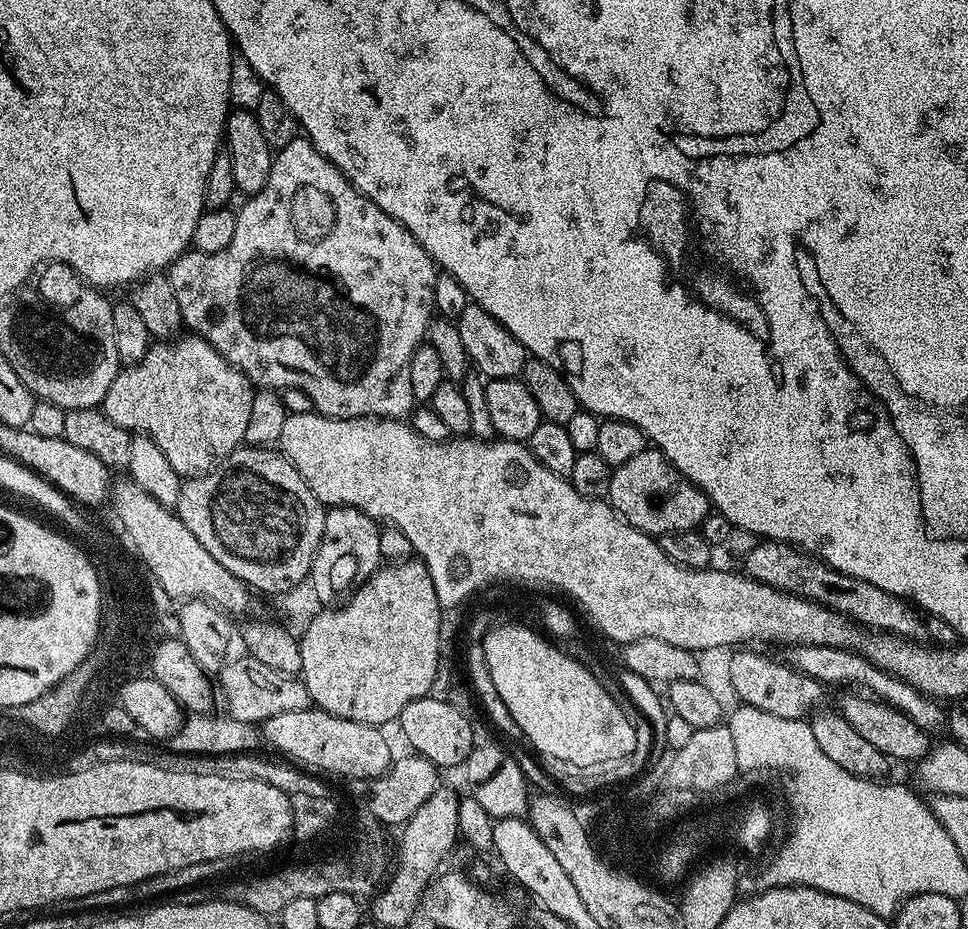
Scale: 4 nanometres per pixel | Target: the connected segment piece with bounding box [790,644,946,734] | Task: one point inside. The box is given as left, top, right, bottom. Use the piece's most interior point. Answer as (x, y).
(828, 665)

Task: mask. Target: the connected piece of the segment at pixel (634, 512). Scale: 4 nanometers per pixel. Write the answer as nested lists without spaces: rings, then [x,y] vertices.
[[[645,446],[642,454],[634,454],[630,462],[622,462],[622,466],[612,469],[606,500],[625,524],[653,538],[670,534],[670,530],[697,529],[712,510],[708,496],[651,446]]]

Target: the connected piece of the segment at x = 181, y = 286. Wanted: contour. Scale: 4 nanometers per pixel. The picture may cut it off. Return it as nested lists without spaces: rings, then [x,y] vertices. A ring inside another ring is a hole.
[[[297,138],[290,142],[290,146],[282,146],[278,149],[272,158],[272,169],[270,170],[270,178],[266,182],[266,186],[262,186],[262,190],[258,190],[253,196],[247,197],[243,202],[245,204],[241,208],[238,208],[238,211],[235,213],[236,225],[234,226],[234,236],[230,239],[230,244],[225,249],[218,250],[217,253],[202,253],[195,250],[183,252],[172,263],[171,268],[167,269],[166,275],[170,286],[174,286],[174,298],[178,298],[178,310],[180,311],[180,319],[183,327],[189,333],[198,335],[206,342],[210,342],[210,346],[214,346],[214,350],[218,350],[218,354],[222,354],[222,358],[226,358],[226,362],[233,364],[239,372],[245,372],[248,379],[252,381],[257,389],[283,390],[293,388],[294,390],[302,390],[302,393],[310,398],[313,409],[319,412],[321,416],[329,416],[330,418],[338,418],[339,420],[342,418],[358,418],[359,416],[383,416],[386,420],[398,420],[407,417],[414,408],[412,391],[410,390],[410,358],[414,358],[414,350],[425,343],[428,334],[428,324],[434,318],[434,286],[438,273],[436,265],[432,263],[427,250],[420,245],[418,238],[414,238],[414,234],[410,234],[410,230],[406,230],[398,221],[390,218],[390,214],[386,214],[386,210],[374,206],[374,202],[370,202],[370,198],[362,195],[307,138]]]

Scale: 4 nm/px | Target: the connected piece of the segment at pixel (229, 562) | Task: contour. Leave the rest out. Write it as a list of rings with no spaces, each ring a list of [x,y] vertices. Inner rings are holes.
[[[241,446],[208,472],[185,479],[180,485],[180,497],[174,511],[186,530],[190,530],[190,534],[194,534],[194,538],[198,538],[198,542],[202,542],[202,546],[206,546],[234,578],[257,593],[283,594],[309,579],[314,554],[322,538],[326,508],[283,452],[272,446]]]

